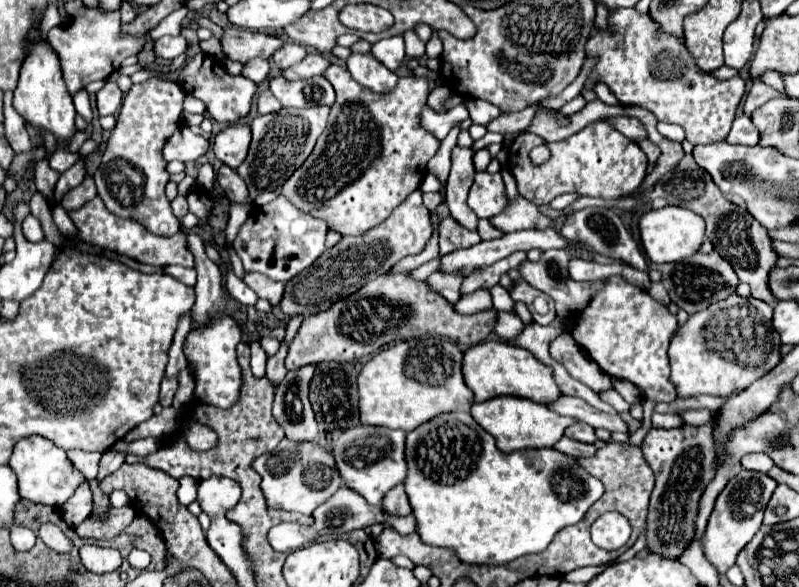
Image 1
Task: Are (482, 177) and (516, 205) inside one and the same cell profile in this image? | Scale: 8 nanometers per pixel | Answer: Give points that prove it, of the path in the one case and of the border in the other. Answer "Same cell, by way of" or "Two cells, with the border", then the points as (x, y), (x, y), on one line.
Two cells, with the border (489, 220), (493, 216), (496, 216), (498, 213), (501, 213), (502, 209), (506, 208), (505, 185), (503, 184), (503, 179), (500, 173)

